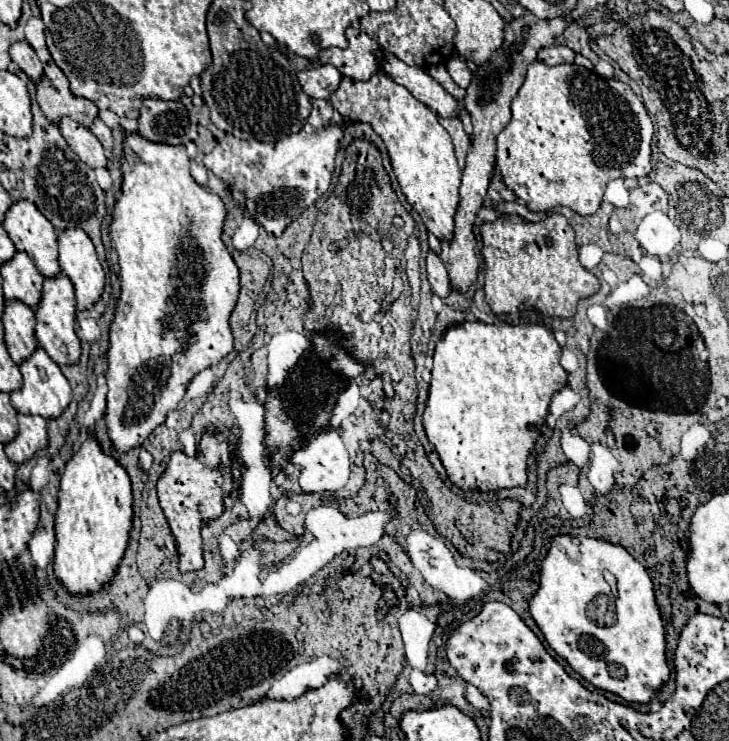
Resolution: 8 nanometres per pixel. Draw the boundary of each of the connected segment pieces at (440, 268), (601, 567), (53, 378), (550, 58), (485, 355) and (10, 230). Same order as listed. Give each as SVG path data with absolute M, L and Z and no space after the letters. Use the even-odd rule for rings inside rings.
M432 251L426 255L426 269L428 269L428 281L432 287L432 293L444 299L450 293L450 279L448 279L448 271L444 263Z
M560 535L552 541L552 547L542 561L540 567L540 589L534 593L530 599L530 615L534 617L536 625L540 627L546 643L566 659L566 663L590 685L602 691L610 691L618 697L622 697L628 703L648 703L656 691L662 689L662 685L670 677L670 667L666 661L666 633L664 633L664 623L654 599L654 585L652 579L648 577L646 569L620 545L612 545L608 541L592 539L592 537L570 537L570 535ZM602 571L610 571L616 577L616 625L614 627L598 627L594 625L588 615L586 607L588 603L598 597L598 595L610 595L612 587L606 583ZM610 665L618 665L626 669L626 677L618 679L612 677Z
M38 347L36 353L20 365L20 373L24 377L24 383L22 383L20 391L14 391L10 395L12 397L12 407L18 413L24 413L24 415L40 415L44 419L58 419L72 401L70 383L62 375L60 367L48 357L48 353L42 347Z
M552 45L546 47L538 53L538 59L546 65L560 65L560 63L572 63L574 61L574 51L566 45Z
M480 321L474 323L462 323L450 327L442 339L436 345L434 351L434 369L432 369L432 381L430 381L430 395L424 411L424 429L428 441L434 445L436 453L440 455L440 461L448 473L448 479L458 485L464 493L472 491L498 491L498 489L508 489L508 487L524 487L528 483L528 455L534 451L536 441L540 439L542 431L540 425L544 425L548 407L552 401L552 395L560 389L566 387L566 371L560 365L560 355L562 349L554 339L554 333L546 329L544 325L486 325Z
M30 201L12 203L2 225L16 251L26 251L44 277L60 273L56 229Z

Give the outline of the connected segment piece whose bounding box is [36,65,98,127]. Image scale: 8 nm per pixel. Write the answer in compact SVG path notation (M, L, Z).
M56 65L44 67L44 77L36 89L36 101L52 123L58 123L60 117L70 117L82 127L90 127L98 115L98 107L92 101L72 95L66 75Z

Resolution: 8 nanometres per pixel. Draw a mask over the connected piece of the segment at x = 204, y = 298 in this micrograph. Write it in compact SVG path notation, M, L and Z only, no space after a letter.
M132 133L124 141L122 175L122 195L116 201L110 225L120 263L122 297L110 325L110 349L106 355L108 407L104 415L112 447L120 453L142 445L164 423L166 415L178 407L190 379L198 371L216 365L234 349L228 319L240 289L238 267L220 239L226 219L224 203L192 179L190 159L182 145L150 143Z

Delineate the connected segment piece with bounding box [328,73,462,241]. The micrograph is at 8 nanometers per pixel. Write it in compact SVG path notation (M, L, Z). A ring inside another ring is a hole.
M376 73L364 83L344 77L328 101L348 121L364 121L372 125L388 149L392 169L408 203L420 213L432 235L440 241L452 241L454 215L460 203L458 189L462 171L454 157L452 139L438 123L438 115L414 99L406 87L396 85L384 73Z

